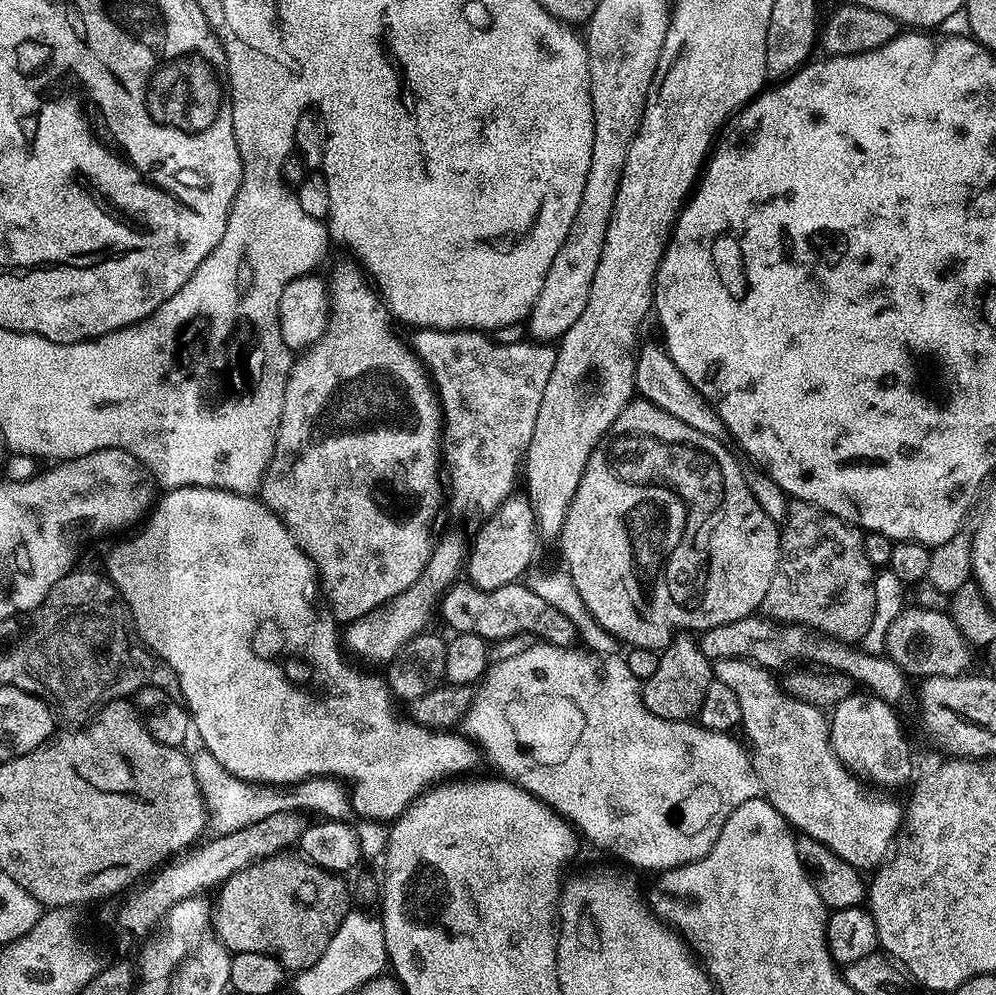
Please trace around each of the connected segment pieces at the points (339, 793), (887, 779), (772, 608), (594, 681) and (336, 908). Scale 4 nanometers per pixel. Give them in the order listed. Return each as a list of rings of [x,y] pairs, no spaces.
[[[199,750],[200,752],[191,753],[192,770],[194,778],[200,787],[200,793],[204,796],[204,807],[206,809],[206,824],[211,831],[218,836],[226,834],[234,834],[234,830],[242,830],[246,826],[250,826],[254,822],[262,822],[262,818],[266,818],[269,814],[278,814],[282,810],[290,810],[297,812],[301,810],[303,813],[317,812],[315,815],[320,818],[329,820],[349,819],[348,815],[354,812],[354,808],[348,805],[348,796],[344,793],[345,785],[336,778],[313,778],[305,780],[299,786],[293,787],[291,790],[281,790],[279,787],[271,784],[262,784],[253,782],[242,777],[235,776],[226,770],[226,766],[222,766],[222,762],[218,762],[218,758],[214,758],[214,754],[210,754],[207,750]]]
[[[871,694],[863,695],[848,696],[831,709],[828,737],[834,754],[852,776],[861,781],[869,780],[884,788],[896,788],[904,783],[907,785],[913,779],[912,752],[908,749],[908,740],[904,737],[903,730],[900,729],[897,709],[882,698]]]
[[[793,499],[779,525],[780,557],[762,612],[769,620],[797,624],[824,638],[855,645],[872,628],[876,581],[866,558],[864,532],[805,500]]]
[[[532,643],[536,644],[498,661],[497,664],[495,661],[484,673],[475,689],[468,712],[462,719],[463,735],[467,736],[483,755],[484,752],[488,755],[489,762],[500,771],[497,773],[503,779],[525,788],[551,805],[556,812],[571,821],[578,829],[579,835],[583,839],[585,836],[594,847],[605,848],[606,851],[613,852],[618,859],[625,860],[636,868],[649,868],[652,874],[667,872],[670,868],[682,868],[686,864],[701,860],[710,850],[710,846],[714,846],[718,834],[722,834],[726,818],[730,818],[730,814],[734,814],[734,810],[738,810],[742,802],[750,802],[761,795],[760,779],[749,749],[743,743],[740,745],[735,740],[735,735],[706,730],[699,722],[667,720],[658,718],[658,714],[650,714],[650,710],[646,710],[644,705],[642,681],[630,674],[630,666],[626,666],[623,655],[607,656],[604,652],[583,652],[580,646],[563,648],[557,644]]]
[[[295,851],[277,852],[275,856],[255,860],[219,885],[217,892],[220,893],[216,900],[214,896],[212,923],[216,925],[218,938],[228,947],[229,952],[270,954],[278,958],[280,965],[289,973],[297,974],[318,962],[350,911],[348,884],[344,880],[347,879],[343,875],[327,872]]]

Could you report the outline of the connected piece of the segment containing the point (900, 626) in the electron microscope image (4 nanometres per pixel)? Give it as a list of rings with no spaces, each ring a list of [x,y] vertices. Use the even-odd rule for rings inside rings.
[[[915,606],[901,607],[886,630],[884,652],[909,677],[959,676],[969,671],[970,645],[964,641],[964,636],[947,612]]]

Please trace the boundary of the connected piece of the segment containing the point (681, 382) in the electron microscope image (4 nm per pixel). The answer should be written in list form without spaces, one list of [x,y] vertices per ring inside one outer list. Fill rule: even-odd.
[[[644,343],[639,347],[636,358],[635,389],[643,398],[658,405],[660,409],[673,414],[680,422],[693,426],[715,440],[724,442],[729,439],[728,427],[717,413],[715,405],[707,400],[703,394],[689,381],[676,363],[669,358],[667,351],[661,345]]]

